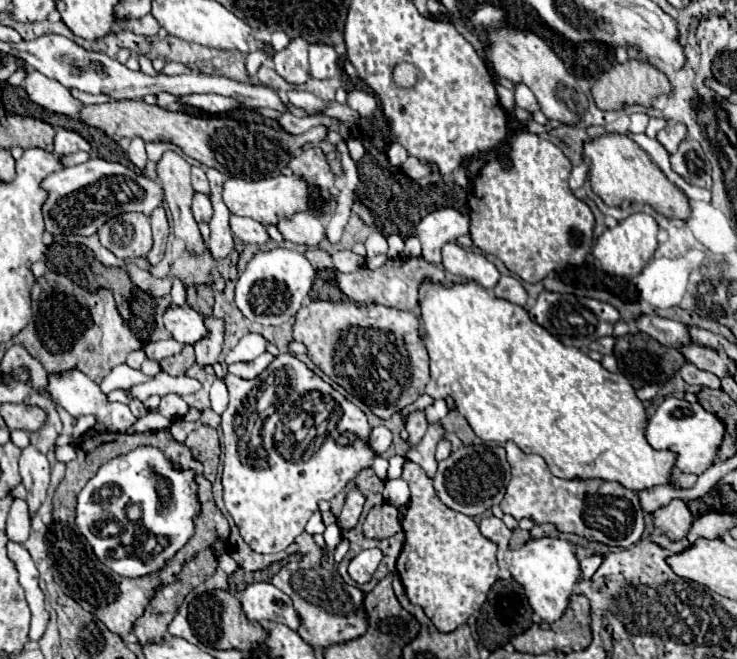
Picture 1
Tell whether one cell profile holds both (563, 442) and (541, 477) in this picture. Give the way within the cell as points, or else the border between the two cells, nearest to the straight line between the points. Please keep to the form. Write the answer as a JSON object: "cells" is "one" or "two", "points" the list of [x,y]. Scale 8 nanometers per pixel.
{"cells":"two","points":[[503,445],[508,441],[513,441],[524,453],[540,455],[546,462],[548,469],[552,472],[552,475],[560,479],[603,479],[604,481]]}

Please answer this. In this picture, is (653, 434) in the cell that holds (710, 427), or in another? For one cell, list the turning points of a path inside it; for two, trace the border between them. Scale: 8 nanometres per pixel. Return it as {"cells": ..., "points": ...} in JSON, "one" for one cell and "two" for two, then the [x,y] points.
{"cells":"one","points":[[682,436]]}

